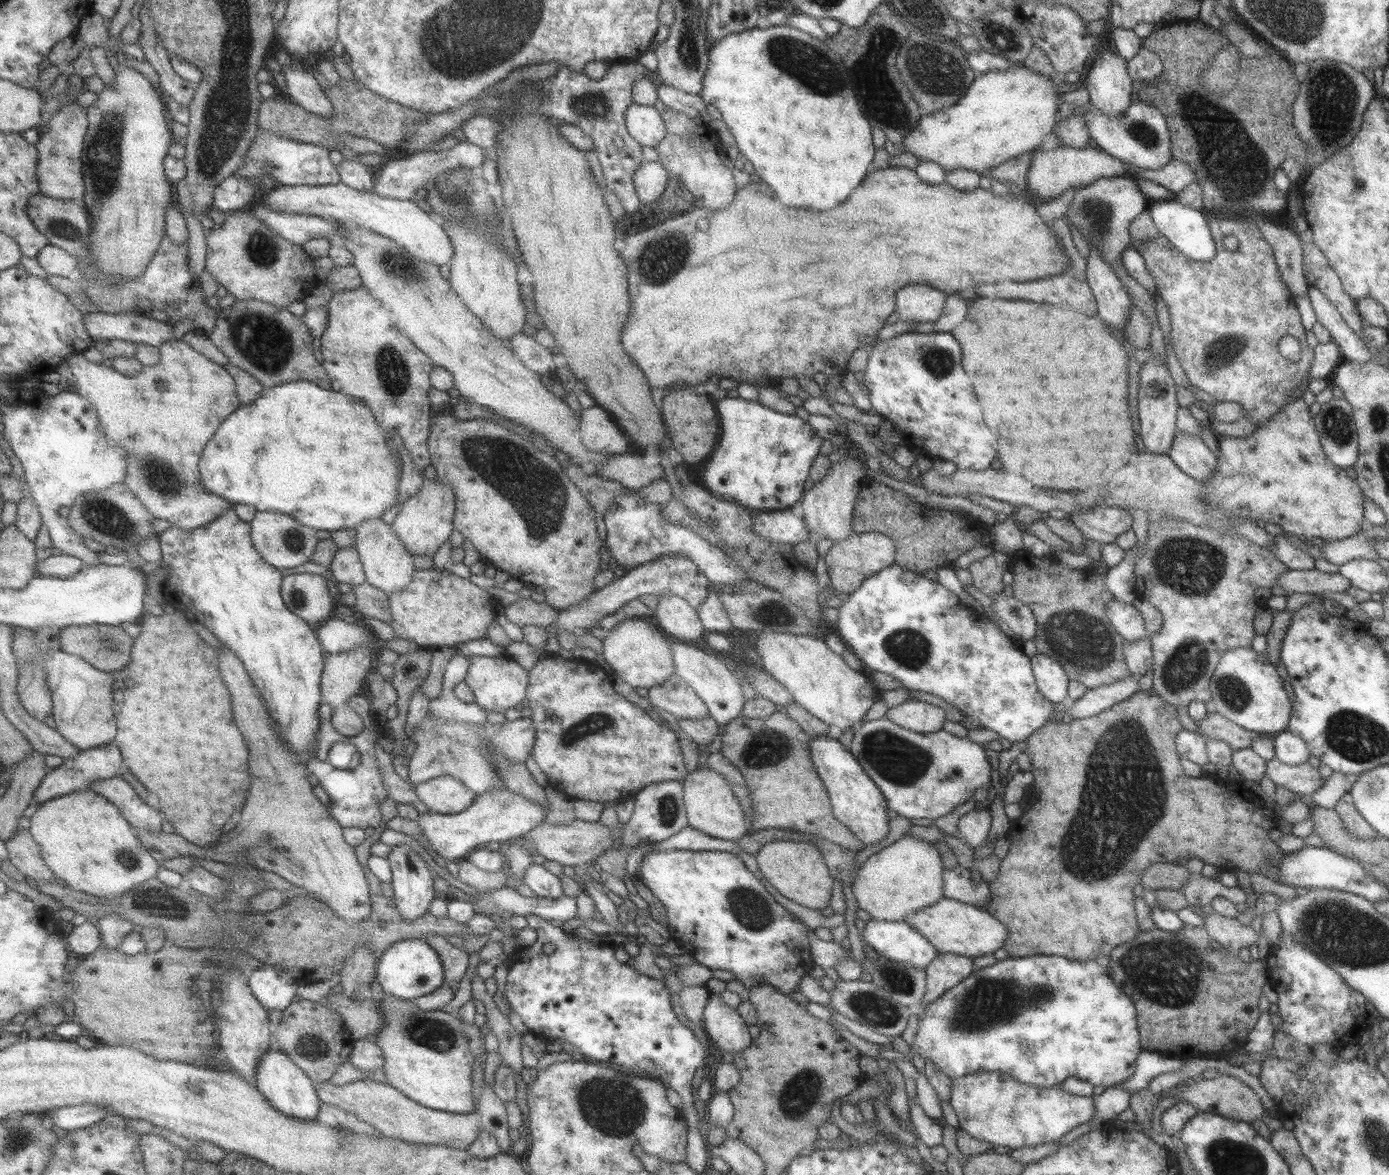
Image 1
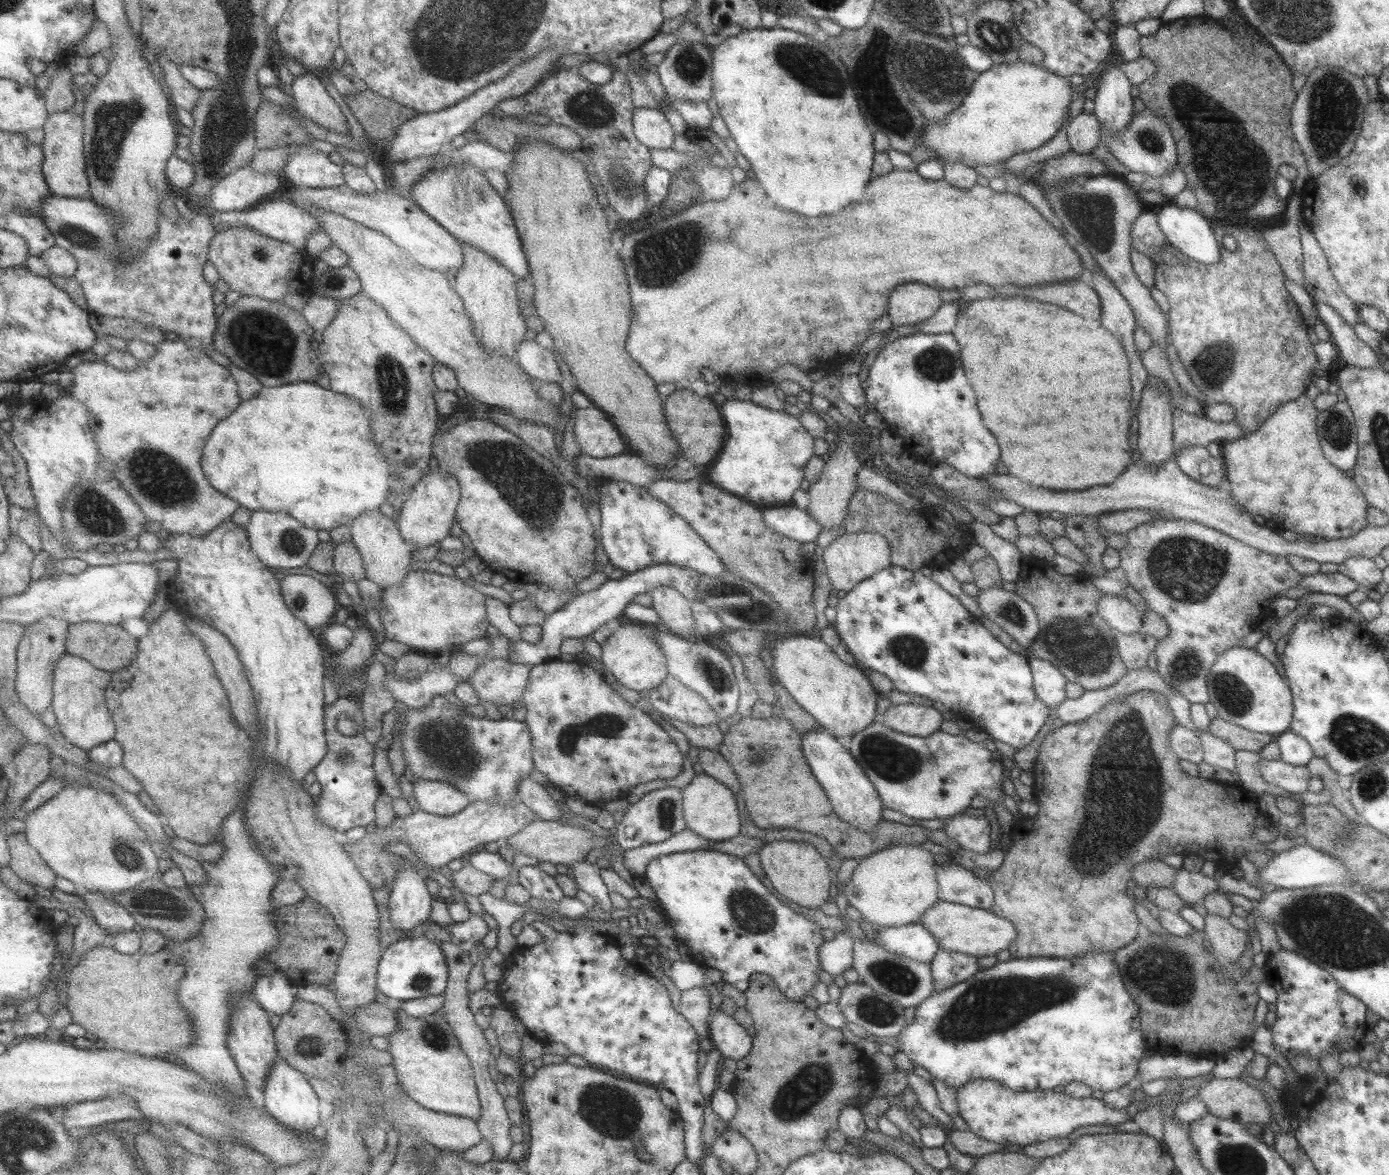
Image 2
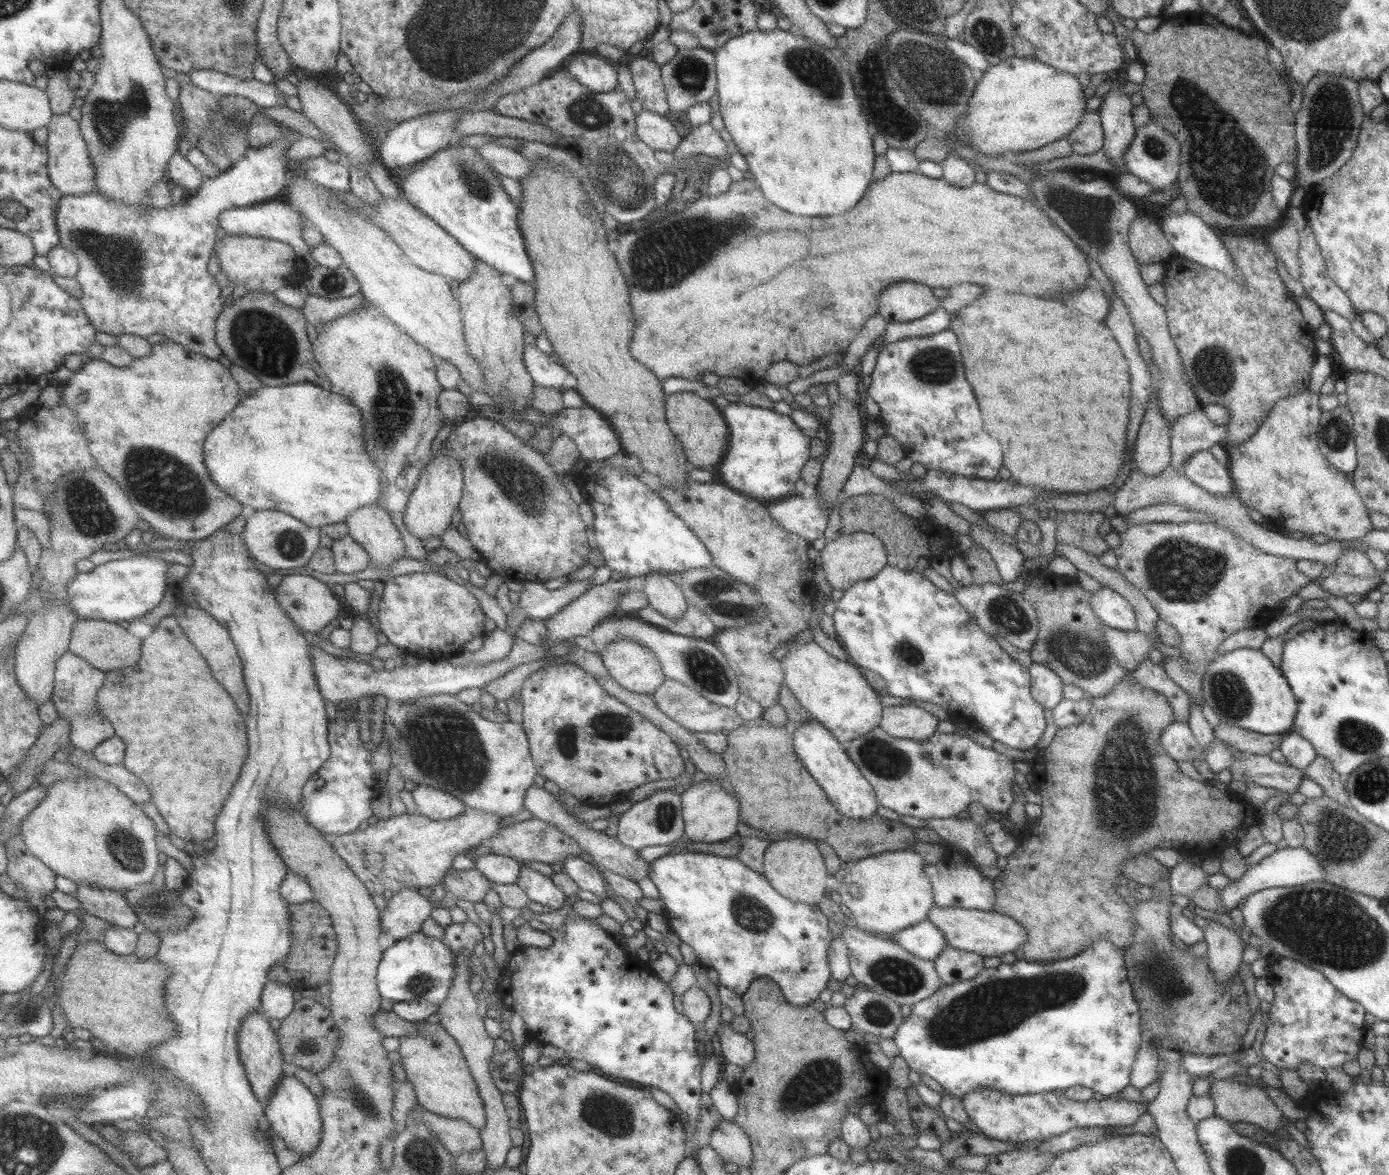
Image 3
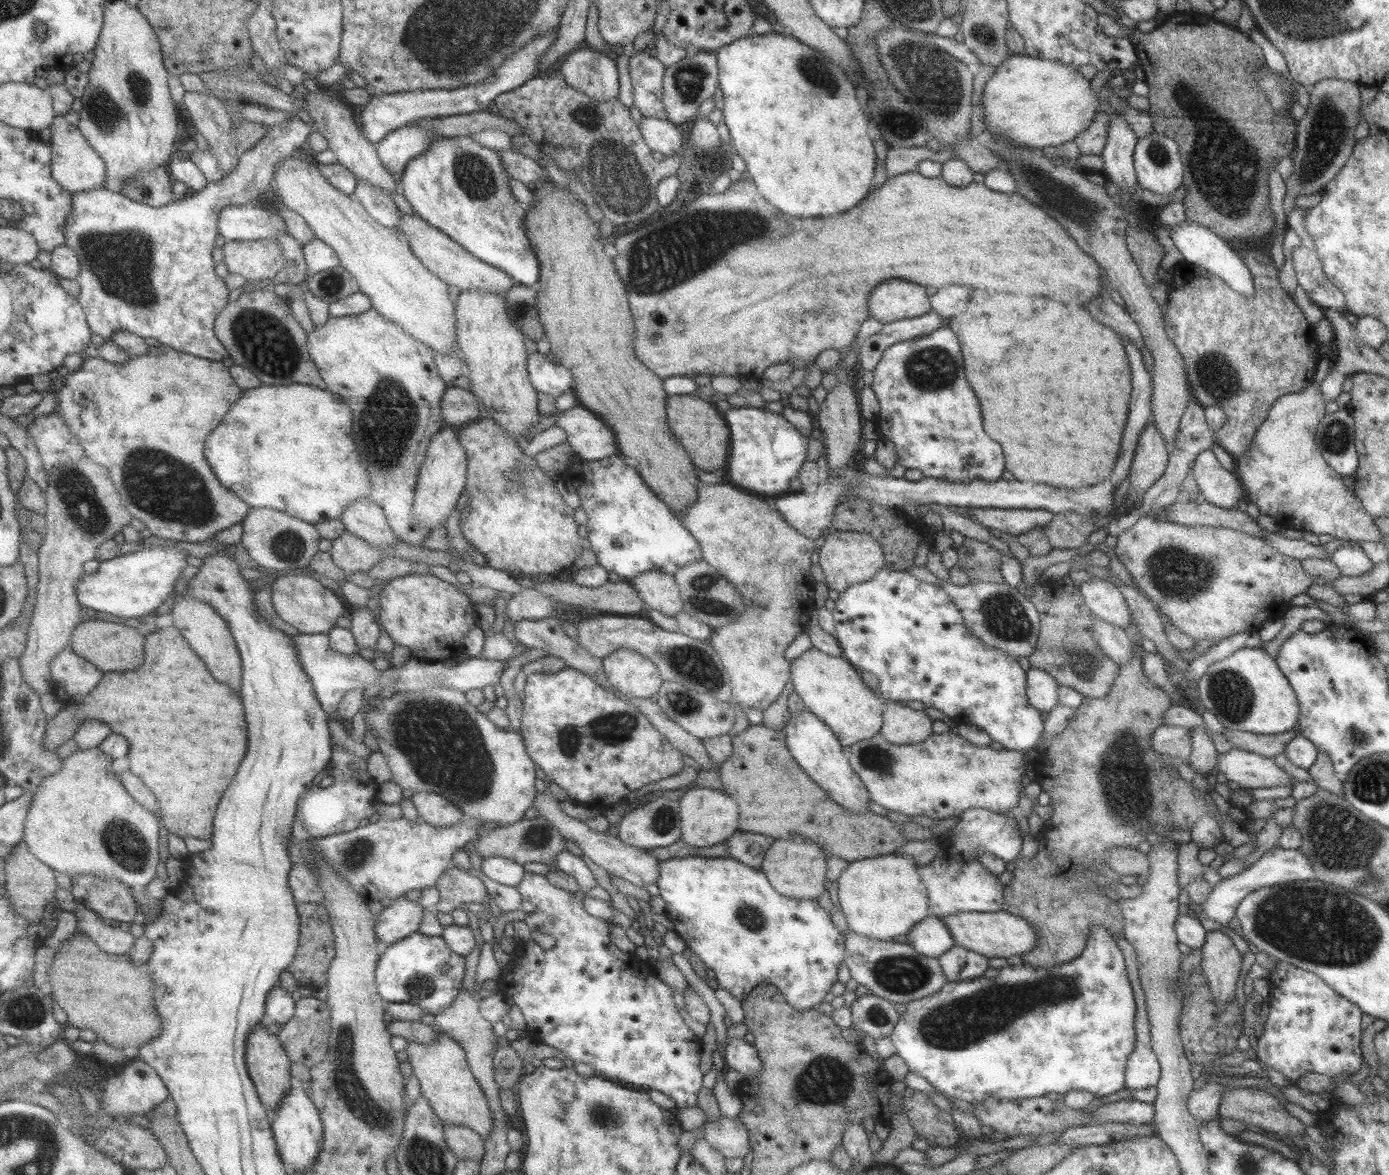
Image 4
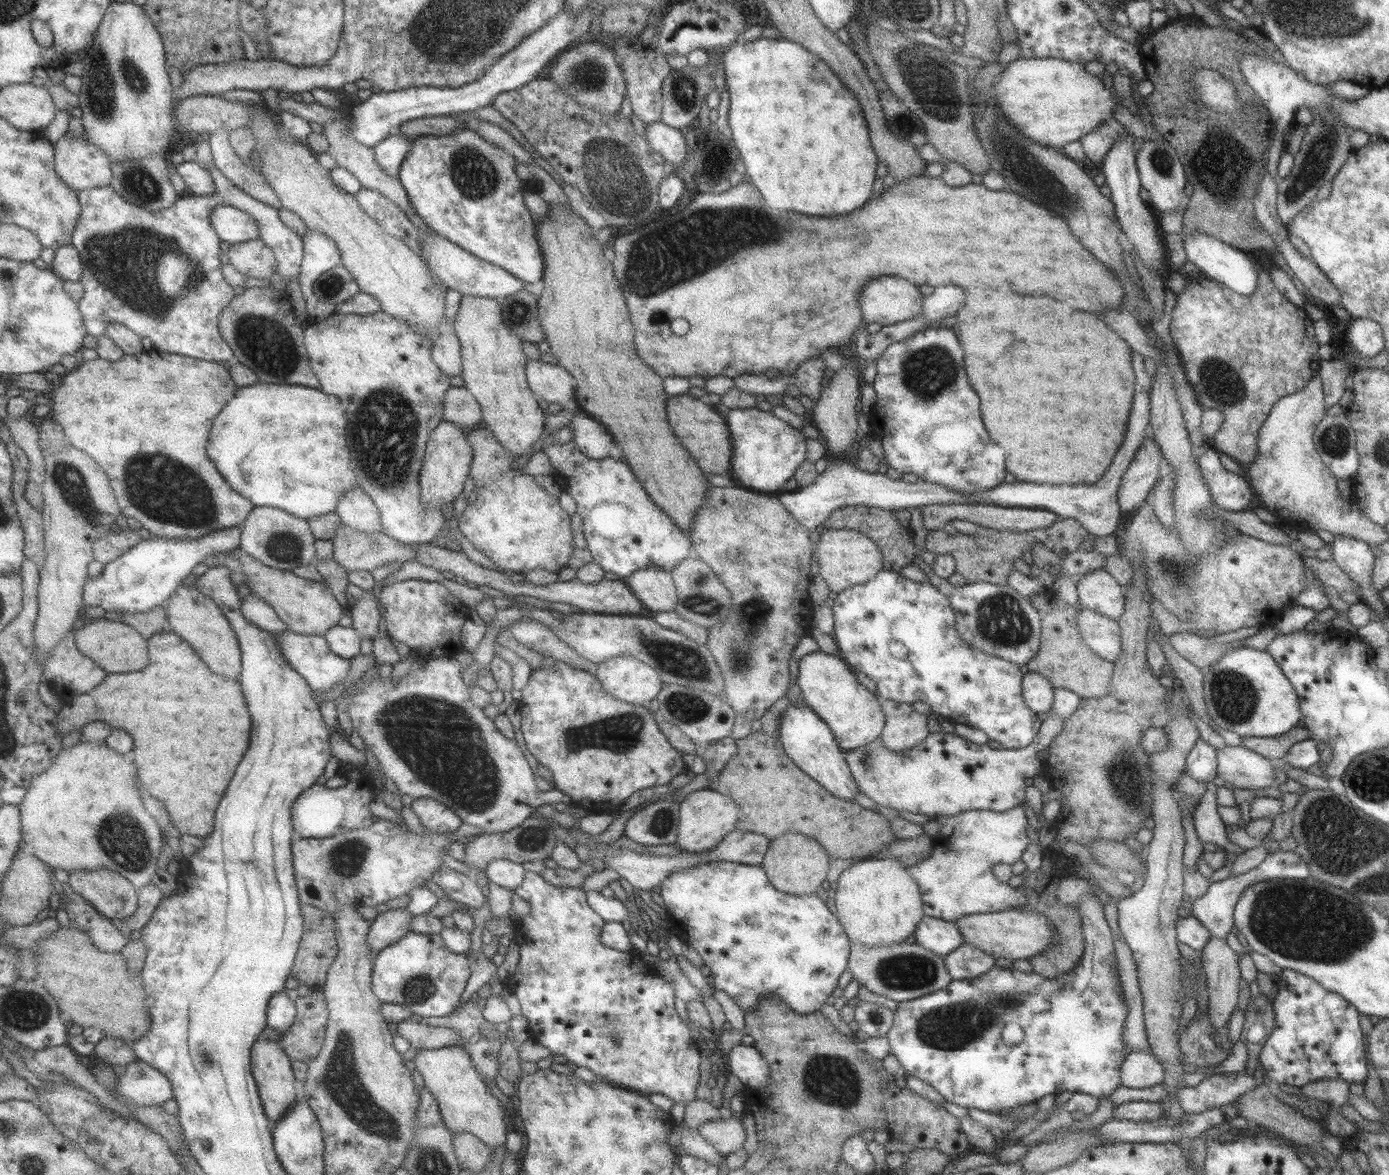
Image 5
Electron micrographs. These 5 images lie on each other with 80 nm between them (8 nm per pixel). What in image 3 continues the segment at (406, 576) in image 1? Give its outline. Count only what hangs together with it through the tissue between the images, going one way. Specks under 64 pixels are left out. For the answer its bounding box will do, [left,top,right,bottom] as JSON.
[346,504,407,567]

